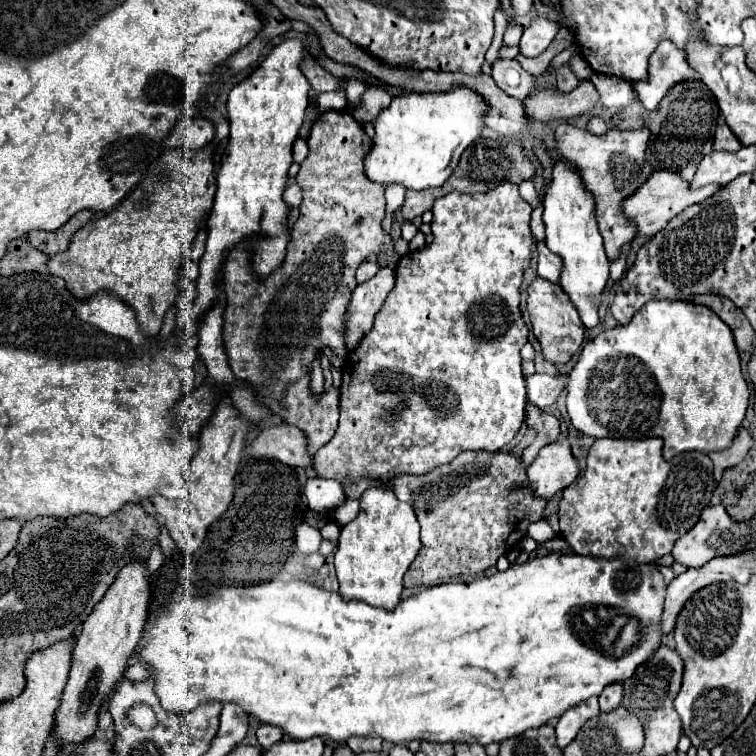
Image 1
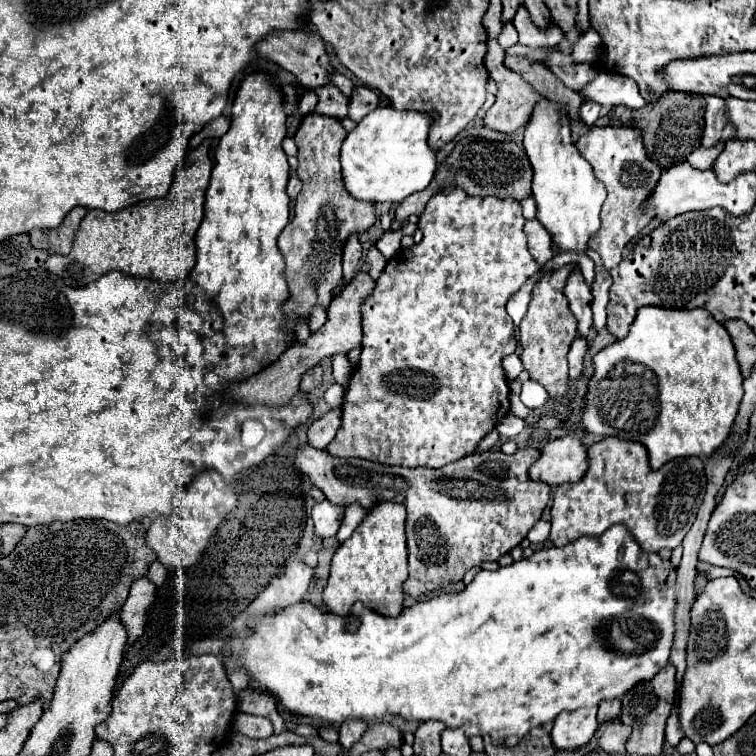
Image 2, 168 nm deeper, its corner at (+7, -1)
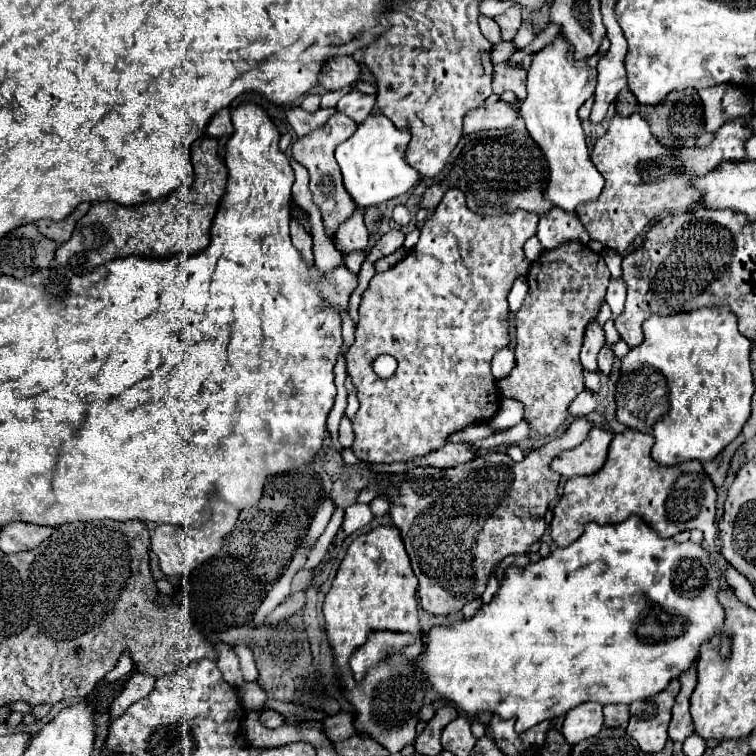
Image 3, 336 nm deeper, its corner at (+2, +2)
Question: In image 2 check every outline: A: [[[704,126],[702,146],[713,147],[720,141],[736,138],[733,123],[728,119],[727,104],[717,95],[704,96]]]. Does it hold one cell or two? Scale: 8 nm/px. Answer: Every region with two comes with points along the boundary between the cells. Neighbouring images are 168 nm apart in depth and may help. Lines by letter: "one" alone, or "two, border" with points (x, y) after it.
A: one

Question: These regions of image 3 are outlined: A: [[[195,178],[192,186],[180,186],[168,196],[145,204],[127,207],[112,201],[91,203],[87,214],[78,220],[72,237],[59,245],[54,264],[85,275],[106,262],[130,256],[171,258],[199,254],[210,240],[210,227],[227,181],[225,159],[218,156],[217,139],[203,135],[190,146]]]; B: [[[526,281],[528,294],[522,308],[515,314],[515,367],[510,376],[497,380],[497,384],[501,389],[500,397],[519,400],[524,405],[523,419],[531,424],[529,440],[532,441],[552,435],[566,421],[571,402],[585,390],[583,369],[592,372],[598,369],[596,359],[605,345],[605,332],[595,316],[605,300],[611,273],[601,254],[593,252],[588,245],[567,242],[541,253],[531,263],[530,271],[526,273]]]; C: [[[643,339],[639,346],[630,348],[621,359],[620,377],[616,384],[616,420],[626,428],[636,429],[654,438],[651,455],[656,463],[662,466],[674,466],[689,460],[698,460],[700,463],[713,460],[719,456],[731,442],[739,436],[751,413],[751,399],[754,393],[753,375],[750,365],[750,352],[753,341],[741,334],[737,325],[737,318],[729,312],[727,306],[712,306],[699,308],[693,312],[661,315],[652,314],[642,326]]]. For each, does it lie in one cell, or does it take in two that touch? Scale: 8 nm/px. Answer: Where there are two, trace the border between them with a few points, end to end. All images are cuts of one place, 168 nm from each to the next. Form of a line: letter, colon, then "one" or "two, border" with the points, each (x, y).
A: one
B: two, border (594, 319), (585, 326), (583, 331), (579, 354), (583, 368)
C: one

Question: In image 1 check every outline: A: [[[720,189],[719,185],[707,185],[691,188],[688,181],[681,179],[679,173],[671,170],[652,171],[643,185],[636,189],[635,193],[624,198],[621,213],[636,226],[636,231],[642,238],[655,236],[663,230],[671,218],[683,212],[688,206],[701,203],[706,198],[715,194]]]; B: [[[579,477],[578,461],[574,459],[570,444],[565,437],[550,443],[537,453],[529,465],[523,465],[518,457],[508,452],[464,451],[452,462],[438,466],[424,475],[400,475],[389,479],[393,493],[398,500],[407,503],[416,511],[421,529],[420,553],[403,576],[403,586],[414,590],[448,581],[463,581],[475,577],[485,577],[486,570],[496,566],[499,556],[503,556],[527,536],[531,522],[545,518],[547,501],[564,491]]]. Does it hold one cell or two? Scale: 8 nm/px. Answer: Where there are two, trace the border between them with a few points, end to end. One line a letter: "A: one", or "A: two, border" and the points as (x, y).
A: one
B: two, border (527, 465), (528, 489), (536, 497), (542, 497), (546, 501)

